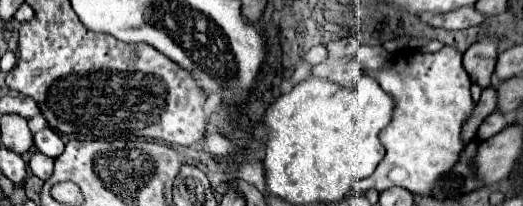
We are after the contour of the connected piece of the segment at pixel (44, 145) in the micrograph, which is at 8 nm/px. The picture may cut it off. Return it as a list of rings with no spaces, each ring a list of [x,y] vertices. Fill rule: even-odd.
[[[46,126],[44,130],[34,134],[34,144],[42,154],[46,154],[50,158],[56,158],[56,156],[60,156],[64,152],[62,138],[50,126]]]

